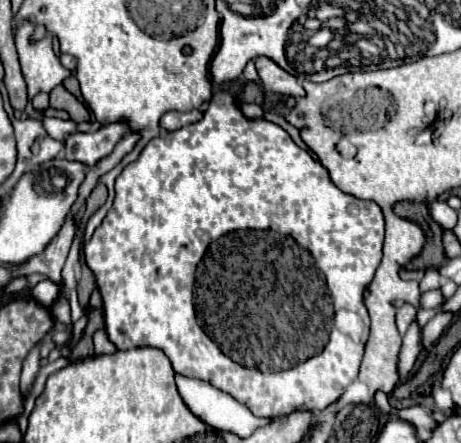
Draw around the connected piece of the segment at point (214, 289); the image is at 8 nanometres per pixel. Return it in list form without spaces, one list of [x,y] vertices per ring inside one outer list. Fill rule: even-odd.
[[[216,91],[214,97],[210,99],[208,111],[198,123],[186,125],[178,131],[168,131],[152,139],[142,149],[138,159],[126,165],[126,169],[116,179],[114,205],[104,217],[102,225],[94,231],[92,239],[84,243],[84,255],[88,267],[96,275],[96,283],[104,301],[102,309],[104,309],[106,333],[118,349],[156,347],[166,353],[174,373],[208,381],[214,387],[230,393],[240,403],[244,403],[254,415],[274,419],[280,415],[288,415],[294,409],[322,411],[340,397],[342,389],[350,381],[358,377],[358,367],[362,361],[364,343],[370,327],[368,311],[364,307],[364,291],[370,285],[376,267],[382,259],[382,241],[384,241],[384,217],[374,201],[364,201],[342,193],[330,181],[326,169],[318,161],[314,161],[306,149],[298,147],[282,127],[266,119],[256,121],[246,119],[228,91]],[[342,309],[356,313],[362,321],[362,331],[354,333],[354,341],[352,335],[342,333],[336,327],[336,313]]]

